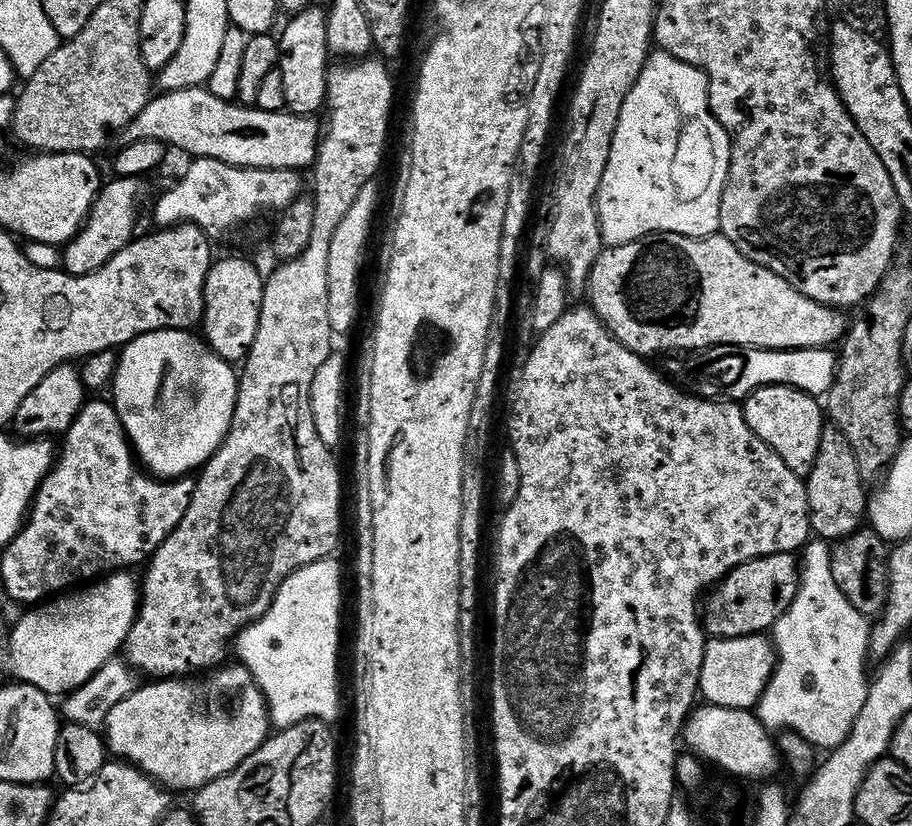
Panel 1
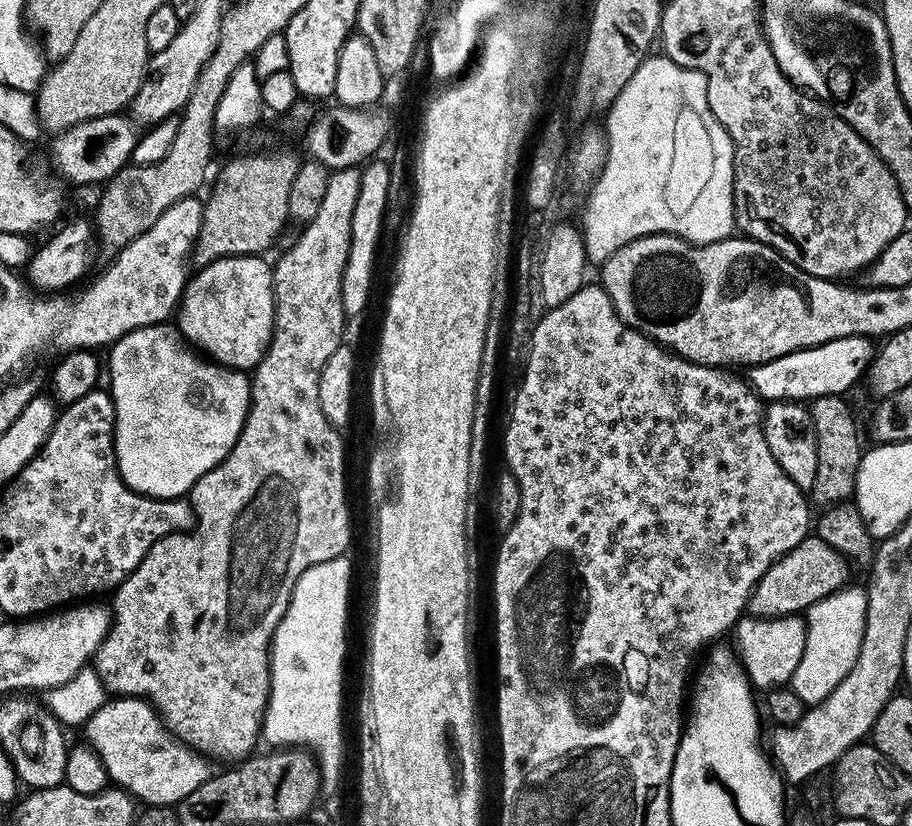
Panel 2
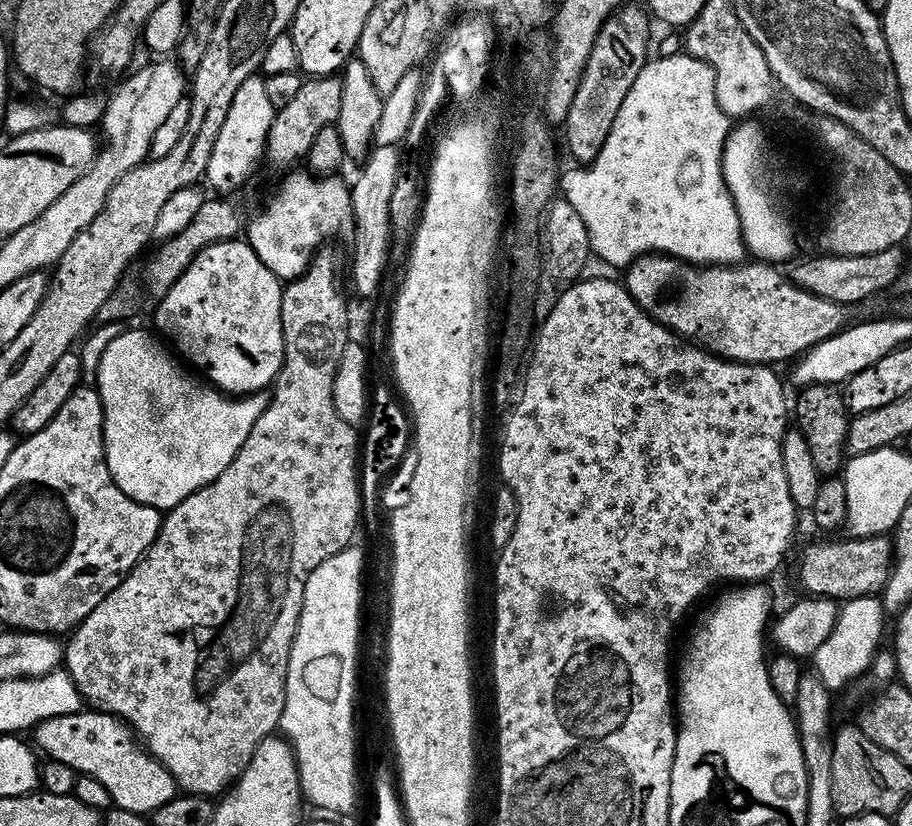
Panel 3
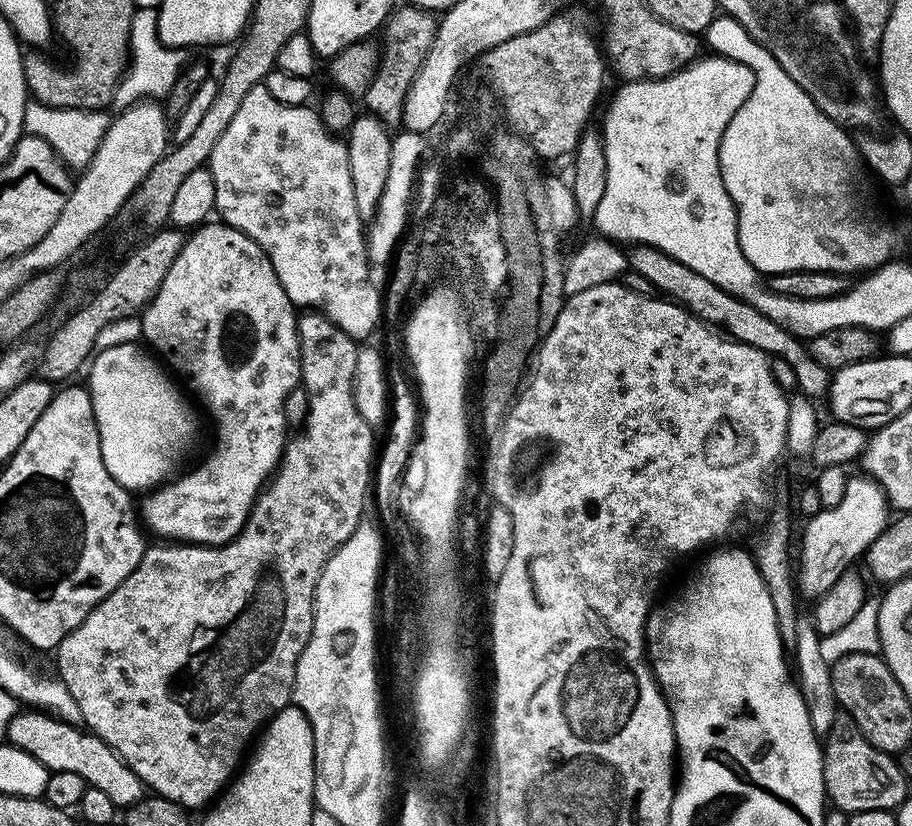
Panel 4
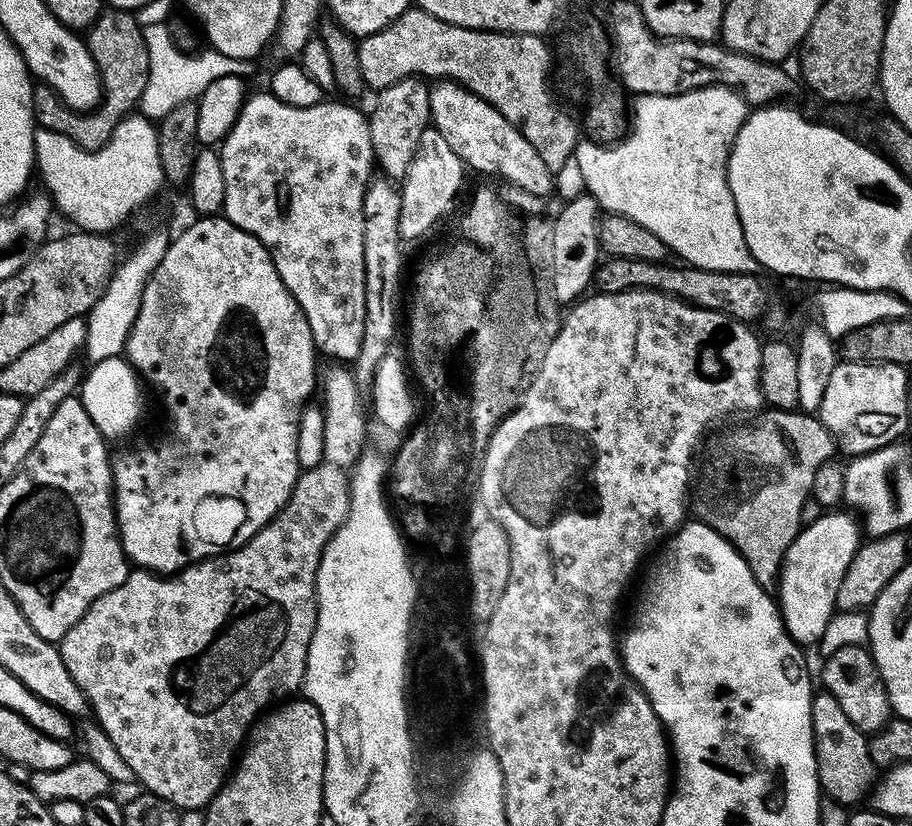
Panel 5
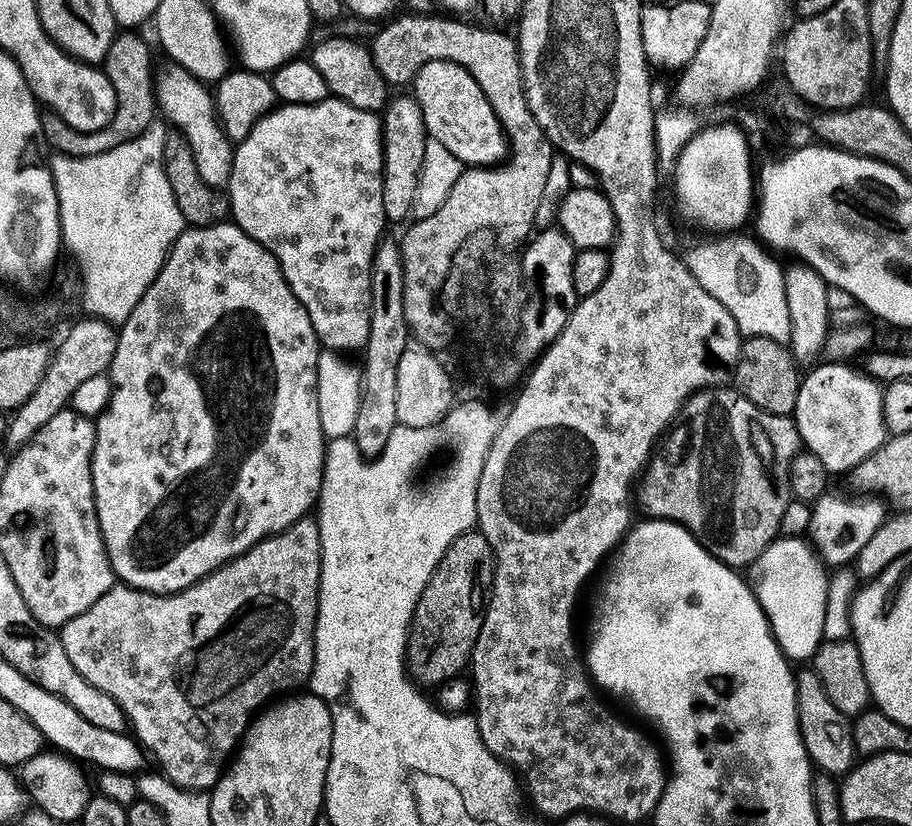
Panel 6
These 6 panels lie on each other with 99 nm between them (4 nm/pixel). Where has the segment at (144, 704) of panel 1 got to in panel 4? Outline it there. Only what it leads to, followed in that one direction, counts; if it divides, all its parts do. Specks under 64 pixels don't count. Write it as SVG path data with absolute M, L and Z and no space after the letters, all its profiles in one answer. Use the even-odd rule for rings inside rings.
M17 711L16 716L10 718L8 723L6 740L18 750L26 750L26 754L38 758L38 762L42 762L42 766L46 766L49 773L78 774L87 787L103 790L109 796L110 802L116 804L117 809L129 808L146 795L145 786L138 774L134 774L134 770L130 770L130 766L126 766L123 758L110 746L106 746L106 742L102 742L91 732L81 731L77 725L68 724L45 711Z

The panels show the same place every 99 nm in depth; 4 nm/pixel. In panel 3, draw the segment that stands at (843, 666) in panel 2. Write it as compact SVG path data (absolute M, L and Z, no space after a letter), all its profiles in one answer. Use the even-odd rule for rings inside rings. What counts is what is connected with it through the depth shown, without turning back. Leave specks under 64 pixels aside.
M879 595L859 596L840 604L840 613L836 619L834 630L830 630L830 638L818 646L814 657L814 672L826 687L838 690L847 680L860 676L872 667L872 660L881 651L880 639L884 636L884 619L886 613Z

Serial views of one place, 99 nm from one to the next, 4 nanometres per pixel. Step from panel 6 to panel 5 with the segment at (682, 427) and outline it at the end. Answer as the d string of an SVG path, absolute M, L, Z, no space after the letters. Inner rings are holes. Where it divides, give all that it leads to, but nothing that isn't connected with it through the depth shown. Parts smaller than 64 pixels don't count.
M801 410L764 411L757 411L749 419L753 419L749 424L736 424L717 438L716 445L712 448L712 456L721 460L724 465L717 476L710 477L708 484L701 486L697 496L695 493L694 512L696 508L695 515L714 530L718 530L718 534L722 534L722 538L726 538L726 542L730 542L734 550L742 554L754 578L768 590L771 589L771 584L773 587L777 583L785 550L800 533L802 523L799 514L803 503L811 497L814 474L822 462L833 459L837 446L819 415Z

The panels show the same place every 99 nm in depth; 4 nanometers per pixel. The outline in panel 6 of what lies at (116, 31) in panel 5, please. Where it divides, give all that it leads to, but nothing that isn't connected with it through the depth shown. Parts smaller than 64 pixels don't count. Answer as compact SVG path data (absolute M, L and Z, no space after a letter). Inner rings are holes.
M132 30L121 31L108 51L106 71L114 86L116 109L114 118L110 118L110 122L102 130L93 132L74 130L74 126L62 122L58 114L45 111L41 115L40 134L43 143L53 153L74 158L90 158L94 155L106 154L123 144L131 145L139 141L136 139L145 131L144 136L153 127L158 116L158 107L154 91L154 74L152 76L152 56L148 53L147 42L142 37L135 36L136 34Z

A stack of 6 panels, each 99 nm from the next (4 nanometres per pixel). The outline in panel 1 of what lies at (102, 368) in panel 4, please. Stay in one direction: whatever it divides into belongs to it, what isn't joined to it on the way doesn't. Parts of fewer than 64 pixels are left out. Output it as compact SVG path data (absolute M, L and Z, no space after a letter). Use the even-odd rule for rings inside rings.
M182 328L143 332L142 335L133 338L129 344L123 345L116 357L116 373L112 376L110 385L112 405L116 407L118 418L122 422L124 432L128 435L128 443L132 445L139 463L157 478L184 478L195 473L218 450L218 446L223 442L225 434L228 433L228 427L232 424L232 415L236 405L237 369L229 361L220 357L217 352L212 351L199 335L196 335L197 337L192 335L196 334Z

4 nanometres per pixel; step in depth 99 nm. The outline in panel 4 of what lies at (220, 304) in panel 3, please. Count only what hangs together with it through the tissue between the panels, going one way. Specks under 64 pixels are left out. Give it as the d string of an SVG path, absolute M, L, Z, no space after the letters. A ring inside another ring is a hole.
M205 222L199 225L185 239L178 258L174 258L174 266L170 266L170 270L166 270L166 278L162 278L162 286L158 286L158 294L154 294L154 298L148 303L147 308L144 309L139 317L141 324L140 335L143 343L157 357L162 358L163 363L177 377L185 376L188 379L188 384L196 391L197 398L213 412L212 420L216 423L216 445L213 446L212 453L193 472L181 471L171 482L165 482L155 490L149 491L145 495L148 497L142 502L139 501L138 504L139 519L149 533L152 531L156 538L163 538L168 542L183 542L185 544L225 544L233 540L240 533L241 529L244 528L244 524L252 512L252 505L256 502L256 497L260 495L262 489L267 485L272 473L276 471L277 464L280 463L281 456L284 454L284 445L286 443L286 435L284 436L284 403L287 402L288 395L295 388L298 388L298 385L301 383L298 312L290 302L286 290L282 290L282 286L278 282L278 274L274 274L274 266L270 266L270 258L266 258L266 254L258 246L258 242L251 240L243 230L232 228L223 222L212 223Z

